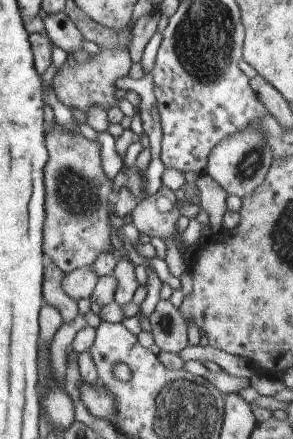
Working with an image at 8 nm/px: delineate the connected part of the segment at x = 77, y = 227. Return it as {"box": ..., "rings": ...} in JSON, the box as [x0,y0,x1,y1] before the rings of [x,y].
{"box":[41,121,120,275],"rings":[[[55,121],[50,128],[45,127],[45,131],[48,158],[43,171],[45,223],[41,249],[65,275],[80,267],[91,267],[99,253],[120,253],[115,233],[109,226],[109,211],[106,207],[111,180],[102,170],[97,141],[87,140],[79,132],[62,130]]]}

